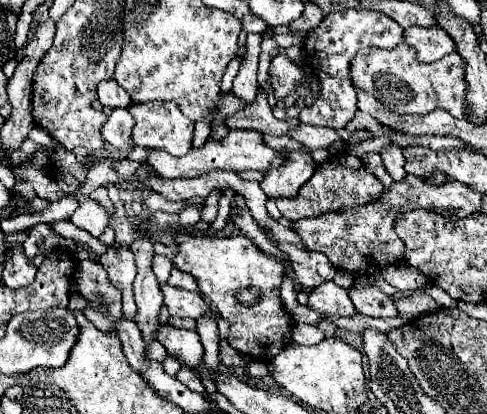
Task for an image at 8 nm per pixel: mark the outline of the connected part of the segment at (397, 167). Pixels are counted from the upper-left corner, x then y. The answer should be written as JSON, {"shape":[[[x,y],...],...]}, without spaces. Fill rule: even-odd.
{"shape":[[[388,145],[380,151],[384,167],[388,169],[388,173],[392,175],[394,181],[402,181],[406,177],[404,171],[404,157],[402,157],[402,149],[398,145]]]}

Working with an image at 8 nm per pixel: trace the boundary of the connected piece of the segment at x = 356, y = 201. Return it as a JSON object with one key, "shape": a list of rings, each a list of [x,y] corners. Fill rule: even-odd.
{"shape":[[[336,153],[332,155],[326,163],[316,167],[316,173],[304,187],[300,187],[296,199],[278,199],[278,209],[280,213],[290,219],[290,221],[300,221],[304,217],[316,217],[326,211],[338,211],[338,209],[350,209],[364,205],[368,201],[374,201],[382,195],[384,185],[380,179],[376,179],[372,173],[366,171],[364,163],[360,157],[346,155],[346,153]]]}

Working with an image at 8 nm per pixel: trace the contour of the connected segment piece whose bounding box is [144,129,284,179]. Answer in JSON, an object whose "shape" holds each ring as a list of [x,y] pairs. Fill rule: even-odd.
{"shape":[[[230,129],[224,139],[212,139],[208,137],[202,147],[192,147],[188,155],[172,157],[166,151],[150,151],[146,161],[162,179],[174,179],[174,177],[200,177],[212,169],[224,169],[224,171],[240,171],[240,169],[254,169],[254,171],[268,171],[272,167],[280,167],[284,163],[284,153],[274,151],[268,145],[264,145],[262,135],[258,131],[238,131]]]}

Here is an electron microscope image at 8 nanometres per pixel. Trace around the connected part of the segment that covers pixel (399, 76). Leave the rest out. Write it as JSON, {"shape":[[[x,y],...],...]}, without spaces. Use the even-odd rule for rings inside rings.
{"shape":[[[404,41],[392,49],[368,47],[360,49],[350,63],[350,75],[358,89],[372,93],[382,105],[392,111],[424,115],[432,109],[446,109],[452,117],[466,117],[466,83],[464,83],[464,61],[458,53],[450,53],[434,63],[420,63],[416,51]]]}

